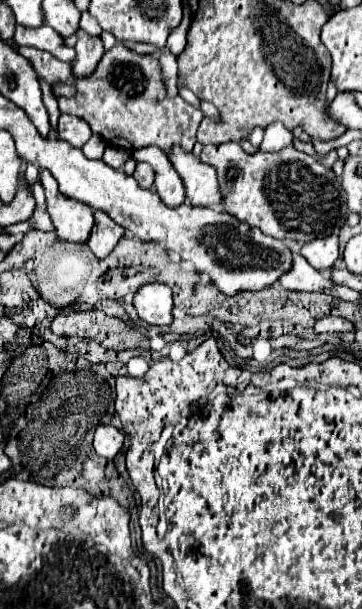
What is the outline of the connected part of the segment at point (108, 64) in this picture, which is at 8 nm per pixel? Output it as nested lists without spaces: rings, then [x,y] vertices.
[[[116,43],[112,49],[104,51],[96,71],[90,77],[76,77],[70,63],[62,63],[56,57],[50,57],[46,51],[34,47],[16,47],[20,55],[32,61],[38,75],[52,87],[56,83],[68,83],[76,87],[76,97],[56,97],[58,109],[62,113],[82,117],[92,133],[100,135],[108,145],[138,151],[142,147],[160,147],[166,155],[172,153],[172,147],[182,147],[192,151],[196,129],[202,121],[202,111],[188,105],[180,95],[174,99],[166,97],[160,65],[154,55],[138,55],[132,49]]]

